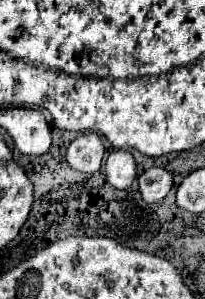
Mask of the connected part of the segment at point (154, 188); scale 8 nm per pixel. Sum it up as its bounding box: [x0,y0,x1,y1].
[139,168,173,202]

